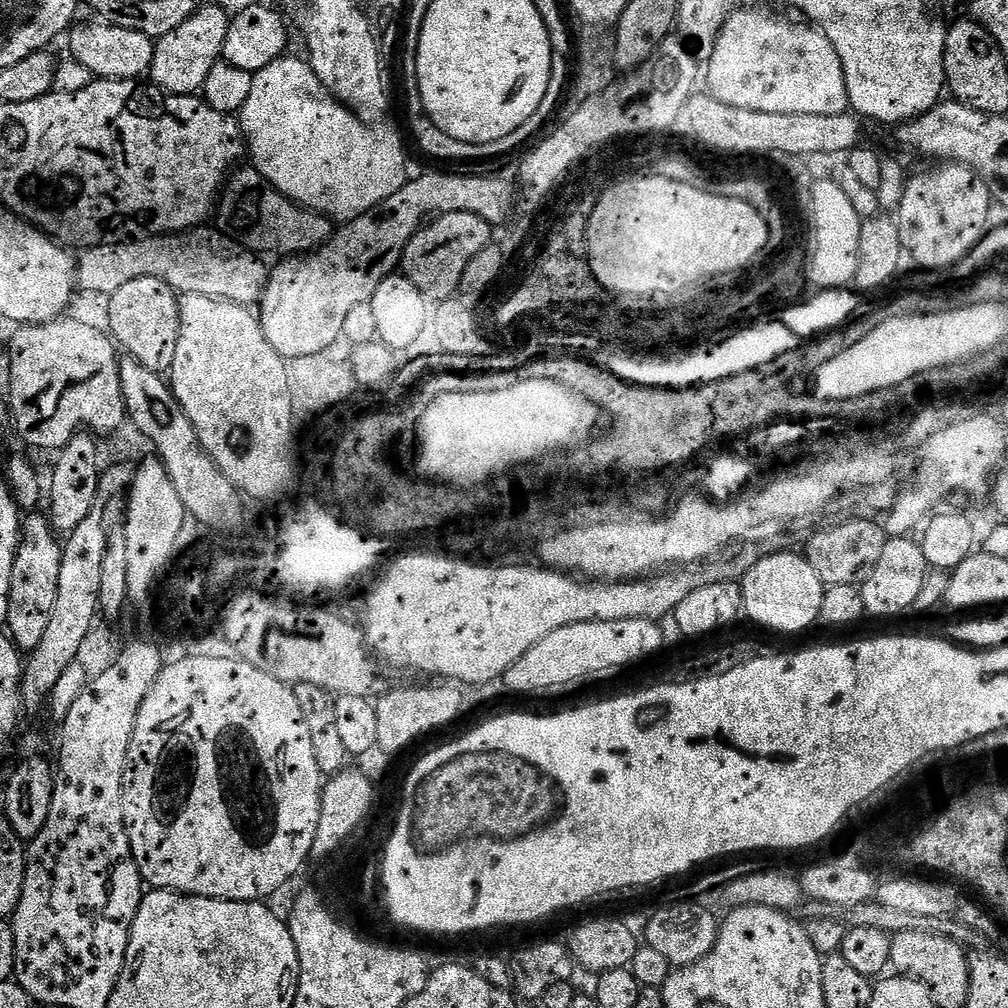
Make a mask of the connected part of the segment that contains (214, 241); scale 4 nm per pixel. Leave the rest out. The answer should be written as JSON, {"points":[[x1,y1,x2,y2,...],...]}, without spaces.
{"points":[[202,226,179,234,152,234,141,236,142,238,130,242,116,242,114,244,105,242,87,247,77,265,77,287,82,292,84,290,109,296,119,287,132,282,134,278,148,277,163,280,180,294,196,293,230,302,255,303,263,292,270,275,267,266,265,268,259,261,261,259,255,253,249,252,247,248,241,247,217,231,213,230,212,232,206,229,207,227]]}

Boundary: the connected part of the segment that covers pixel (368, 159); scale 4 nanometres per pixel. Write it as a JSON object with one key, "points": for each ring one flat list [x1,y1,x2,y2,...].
{"points":[[291,54,270,62,255,73,250,86,250,98,240,108,238,123,246,152,252,155,251,167,256,168,285,198,318,212,336,222,356,220,376,211,410,179,408,160,396,136,383,136,375,127,359,120,336,97,324,89,307,59,295,60]]}

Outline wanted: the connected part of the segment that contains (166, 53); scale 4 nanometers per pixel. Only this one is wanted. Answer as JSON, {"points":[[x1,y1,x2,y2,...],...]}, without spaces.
{"points":[[209,4,199,7,186,22,155,43,155,54,148,71,153,85,163,89,167,95,185,96,199,93,210,70,223,57,230,24,229,13,219,6]]}

